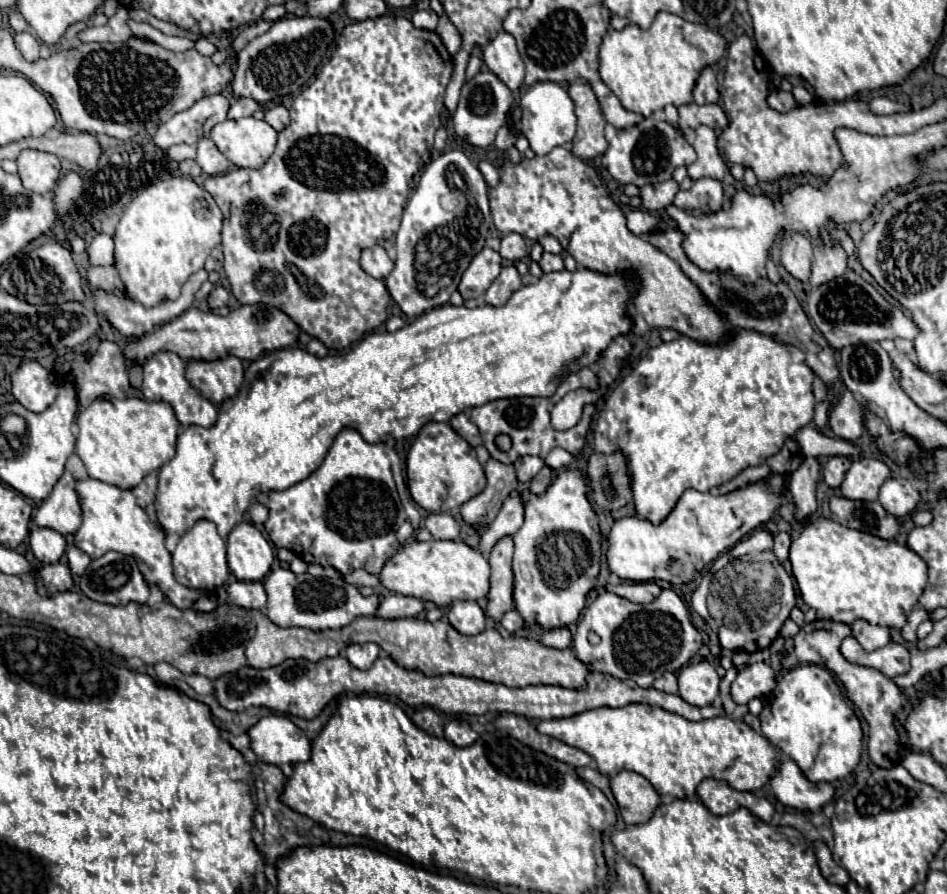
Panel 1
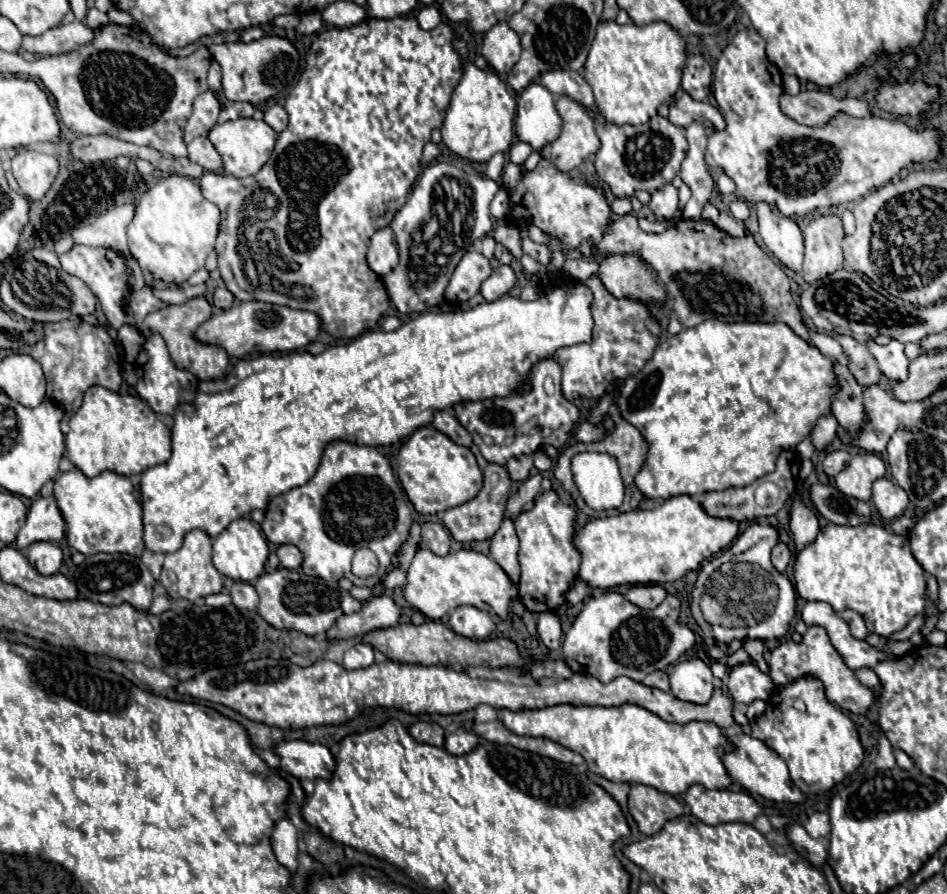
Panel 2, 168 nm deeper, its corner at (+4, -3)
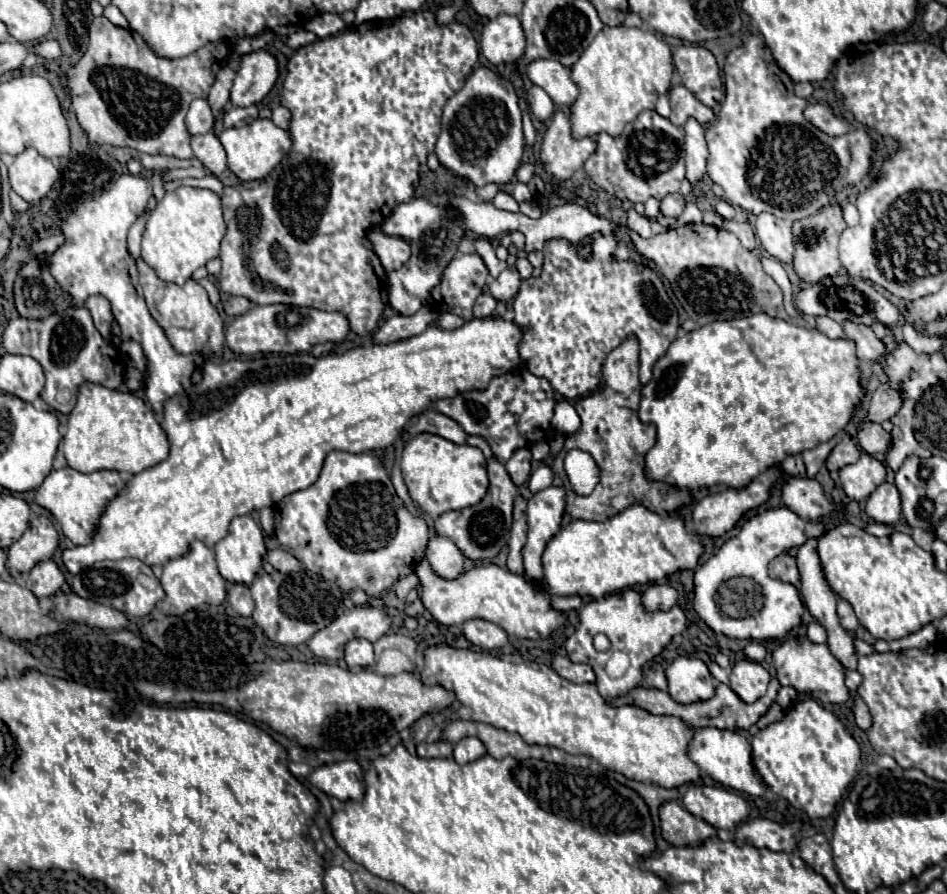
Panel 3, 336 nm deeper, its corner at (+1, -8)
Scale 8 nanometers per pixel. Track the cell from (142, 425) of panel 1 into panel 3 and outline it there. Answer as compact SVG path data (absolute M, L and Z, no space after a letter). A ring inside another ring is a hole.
M87 382L79 388L77 404L69 414L63 454L67 464L79 472L117 470L137 474L163 462L169 454L169 442L155 414L139 396Z

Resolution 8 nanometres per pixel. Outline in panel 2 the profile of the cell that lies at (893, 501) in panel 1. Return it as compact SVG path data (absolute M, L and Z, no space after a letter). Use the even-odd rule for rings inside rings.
M878 479L872 489L872 503L882 515L882 519L892 521L904 513L908 507L908 495L900 485L896 485L892 479Z

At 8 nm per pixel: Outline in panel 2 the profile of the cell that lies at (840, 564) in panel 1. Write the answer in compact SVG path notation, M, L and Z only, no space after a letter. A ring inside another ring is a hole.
M828 523L820 529L816 539L808 543L794 559L794 579L796 579L796 591L804 601L824 601L832 605L836 613L844 609L852 609L862 615L866 621L866 627L870 633L890 637L892 633L904 629L908 621L924 613L928 601L924 597L926 581L924 581L924 569L914 559L908 539L896 533L886 531L878 525L860 525L860 527L848 527L848 525L834 525Z

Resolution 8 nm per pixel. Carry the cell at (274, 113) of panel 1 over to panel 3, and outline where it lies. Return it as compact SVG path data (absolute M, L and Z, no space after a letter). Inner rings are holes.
M277 106L273 110L273 118L271 118L279 128L289 128L289 122L291 122L291 112L285 108L285 106Z

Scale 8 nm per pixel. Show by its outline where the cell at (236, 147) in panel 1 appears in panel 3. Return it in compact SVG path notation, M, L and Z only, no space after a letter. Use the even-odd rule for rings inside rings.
M259 118L253 124L241 128L229 128L219 134L219 140L227 152L227 166L229 170L241 180L261 180L265 178L289 152L291 148L291 134L273 124L273 120Z

